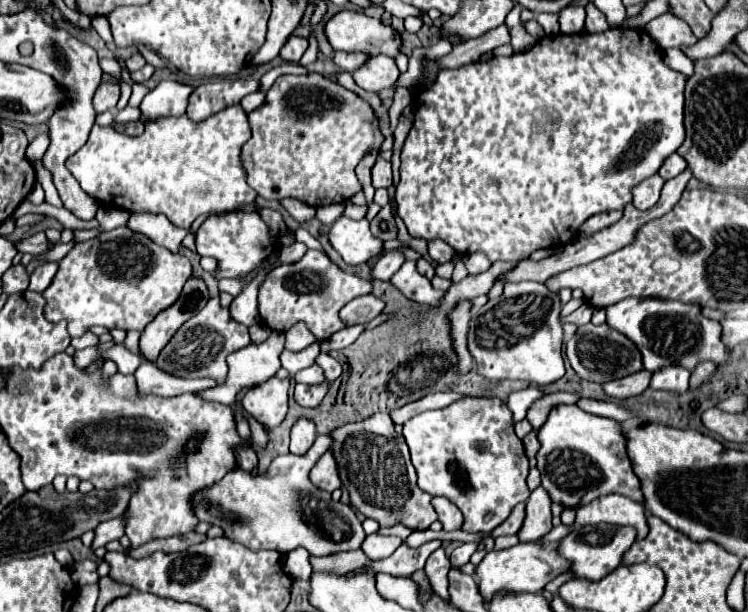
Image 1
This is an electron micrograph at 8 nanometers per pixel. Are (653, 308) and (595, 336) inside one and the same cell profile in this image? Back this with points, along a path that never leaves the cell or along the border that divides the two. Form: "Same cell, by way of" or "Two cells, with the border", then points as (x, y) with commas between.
Two cells, with the border (606, 322), (609, 324), (609, 327), (624, 333), (635, 345), (638, 345), (644, 368)

